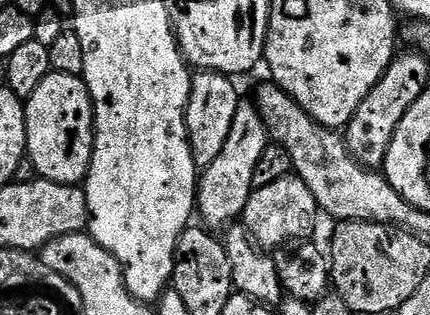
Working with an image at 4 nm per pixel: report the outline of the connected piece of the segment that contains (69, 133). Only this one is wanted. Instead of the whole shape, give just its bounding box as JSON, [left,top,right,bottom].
[26,71,94,185]

